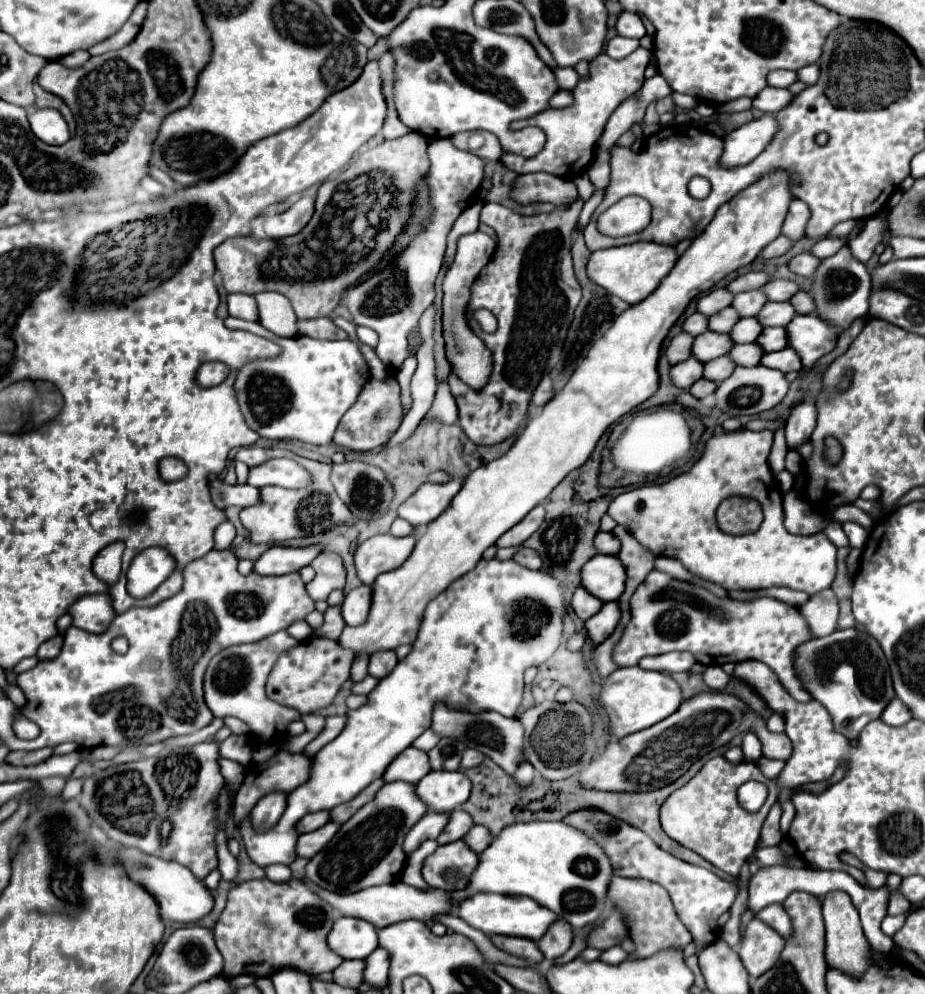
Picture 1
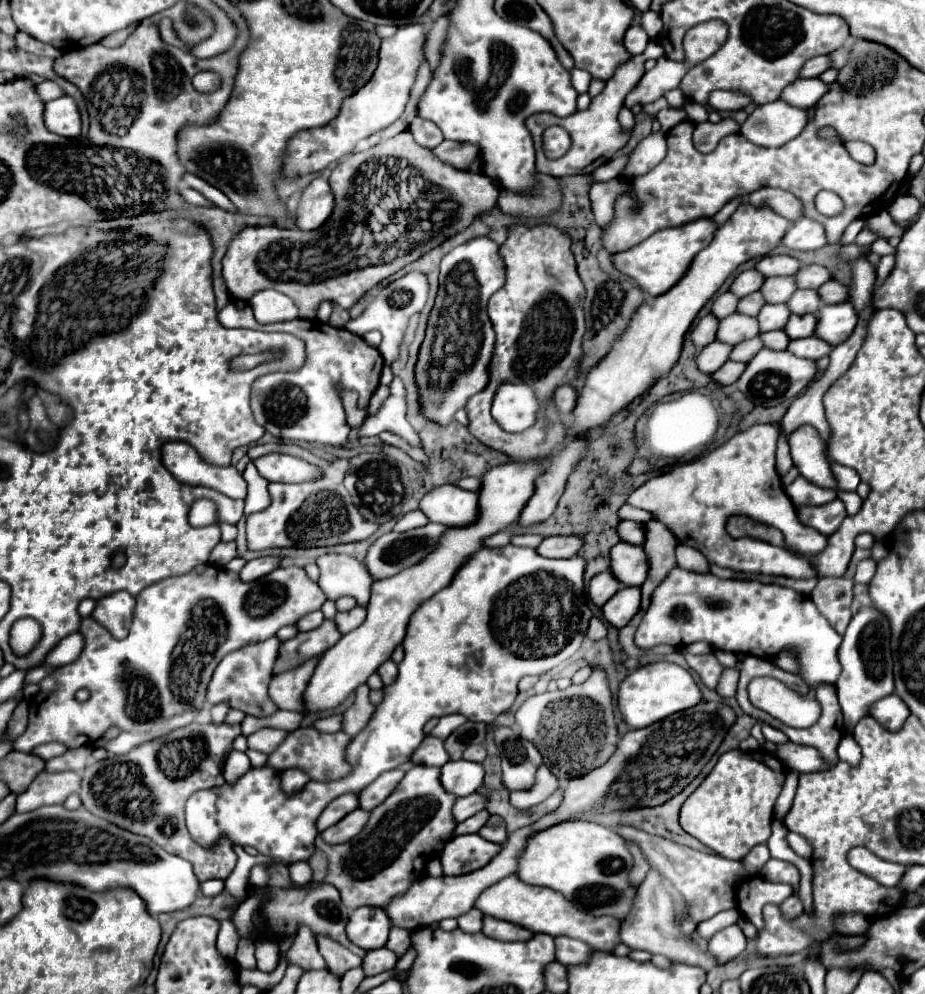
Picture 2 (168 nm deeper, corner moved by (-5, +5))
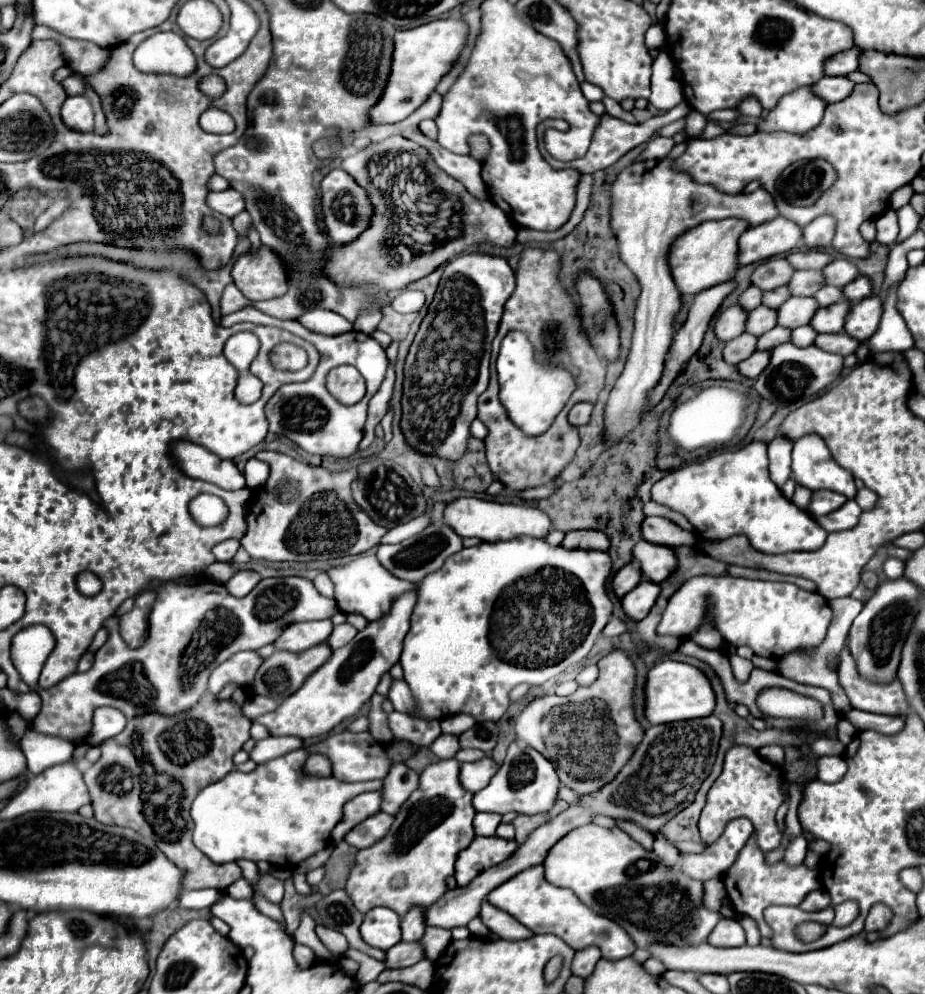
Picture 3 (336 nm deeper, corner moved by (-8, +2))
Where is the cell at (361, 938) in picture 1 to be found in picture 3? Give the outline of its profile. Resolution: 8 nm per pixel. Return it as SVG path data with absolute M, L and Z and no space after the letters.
M376 907L364 915L364 923L360 927L362 939L378 949L394 947L400 937L400 915L388 907Z

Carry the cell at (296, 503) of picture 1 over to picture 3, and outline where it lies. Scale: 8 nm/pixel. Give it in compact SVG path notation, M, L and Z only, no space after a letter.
M260 451L256 459L270 465L270 477L248 501L248 531L240 543L250 557L264 561L328 561L364 553L388 533L372 523L352 499L352 483L358 475L354 467L330 473L324 467L312 467L276 451Z

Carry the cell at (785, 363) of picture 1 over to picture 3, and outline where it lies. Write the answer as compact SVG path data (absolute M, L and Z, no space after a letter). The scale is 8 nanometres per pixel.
M844 331L840 333L826 333L826 335L818 335L816 339L816 345L818 347L824 347L824 351L832 351L832 353L838 353L838 355L850 355L854 353L862 341L850 337L850 335L844 335Z

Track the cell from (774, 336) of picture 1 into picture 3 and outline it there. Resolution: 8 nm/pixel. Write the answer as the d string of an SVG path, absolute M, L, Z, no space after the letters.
M840 301L836 305L828 305L828 307L822 307L814 319L812 319L812 327L818 331L818 333L838 333L842 331L844 327L844 321L846 321L846 315L850 311L850 301Z

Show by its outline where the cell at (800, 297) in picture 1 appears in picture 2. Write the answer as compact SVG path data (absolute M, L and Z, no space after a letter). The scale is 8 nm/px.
M835 280L825 282L817 292L819 292L819 296L821 296L821 300L825 304L837 304L837 302L845 302L847 300L847 288L845 288L845 284L835 282Z

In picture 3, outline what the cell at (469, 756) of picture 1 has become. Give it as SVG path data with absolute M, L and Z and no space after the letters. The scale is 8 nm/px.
M460 749L460 751L456 753L456 759L458 759L460 763L478 761L478 759L482 759L482 757L484 757L484 753L482 753L480 749Z

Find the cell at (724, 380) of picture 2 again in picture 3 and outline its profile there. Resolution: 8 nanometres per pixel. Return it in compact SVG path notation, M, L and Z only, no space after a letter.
M756 351L744 363L740 363L740 373L744 377L758 377L770 363L770 351Z

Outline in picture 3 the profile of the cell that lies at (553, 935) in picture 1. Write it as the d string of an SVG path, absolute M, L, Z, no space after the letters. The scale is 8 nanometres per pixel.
M588 947L576 953L576 959L572 963L572 973L578 977L590 977L594 973L596 963L600 961L600 951L596 947Z

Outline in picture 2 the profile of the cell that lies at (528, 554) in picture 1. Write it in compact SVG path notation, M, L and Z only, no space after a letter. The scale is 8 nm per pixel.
M553 536L553 538L545 538L537 546L537 554L545 558L571 558L573 554L577 554L577 548L581 548L581 542L577 538Z

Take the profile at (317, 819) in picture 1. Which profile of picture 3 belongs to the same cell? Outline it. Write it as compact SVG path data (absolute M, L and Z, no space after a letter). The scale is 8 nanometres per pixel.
M382 791L360 793L352 801L348 801L344 805L344 817L342 817L342 821L332 831L332 841L340 843L350 829L354 829L364 819L376 815L380 811L380 803L382 803Z

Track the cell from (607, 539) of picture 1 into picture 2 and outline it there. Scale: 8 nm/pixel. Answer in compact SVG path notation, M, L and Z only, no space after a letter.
M619 522L617 526L617 534L623 542L629 542L629 544L641 544L641 540L645 538L645 534L641 532L641 524L639 522Z

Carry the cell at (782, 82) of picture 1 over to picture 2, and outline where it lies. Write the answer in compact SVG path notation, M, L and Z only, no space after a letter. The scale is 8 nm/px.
M817 56L813 60L807 60L803 64L803 68L799 70L801 78L817 78L821 72L825 72L829 68L829 58L827 56Z

